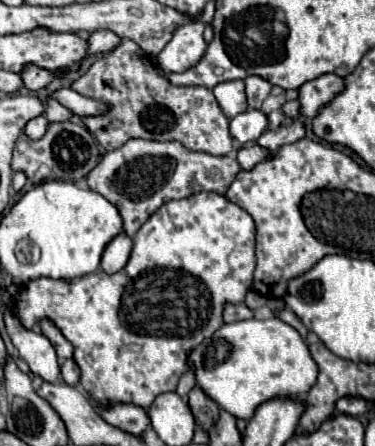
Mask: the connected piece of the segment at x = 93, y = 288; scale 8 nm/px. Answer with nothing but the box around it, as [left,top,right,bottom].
[16,193,256,409]

